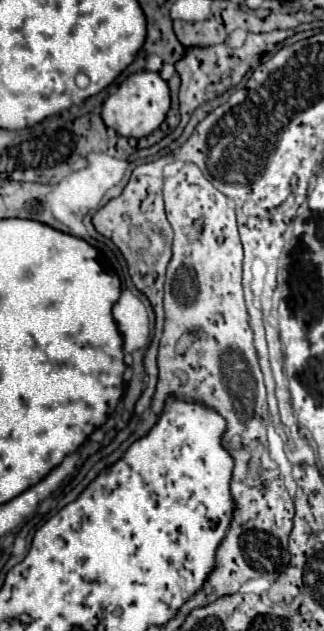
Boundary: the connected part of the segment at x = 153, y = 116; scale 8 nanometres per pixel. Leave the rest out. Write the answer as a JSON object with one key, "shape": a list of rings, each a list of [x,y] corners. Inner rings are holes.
{"shape":[[[138,71],[120,83],[118,91],[112,93],[102,105],[102,119],[106,127],[118,131],[124,137],[146,137],[160,127],[170,109],[168,83],[154,71]]]}

